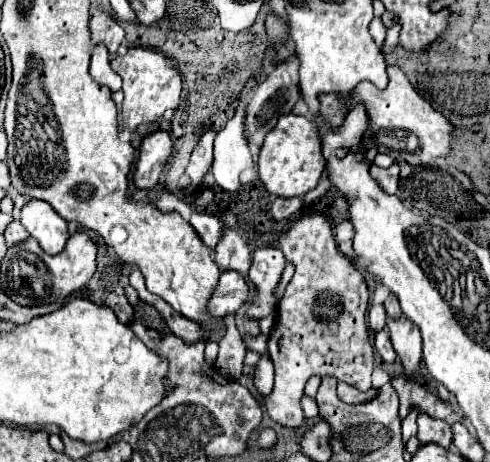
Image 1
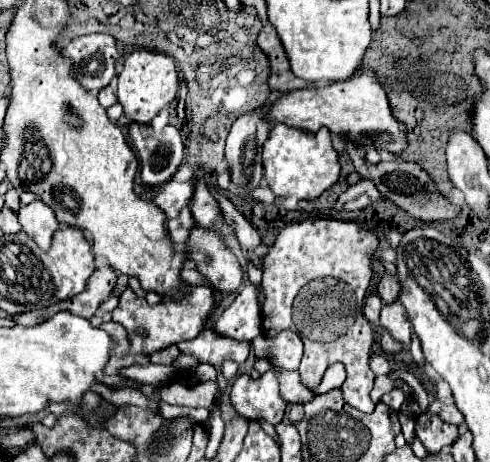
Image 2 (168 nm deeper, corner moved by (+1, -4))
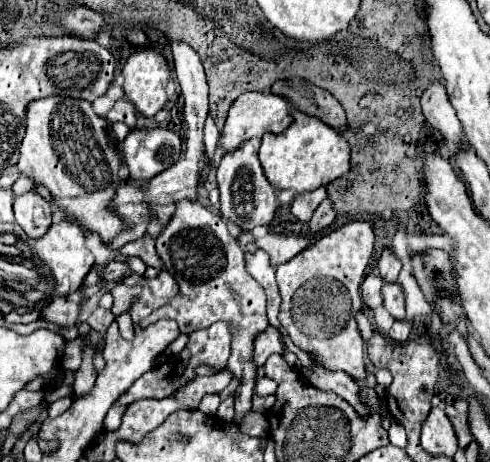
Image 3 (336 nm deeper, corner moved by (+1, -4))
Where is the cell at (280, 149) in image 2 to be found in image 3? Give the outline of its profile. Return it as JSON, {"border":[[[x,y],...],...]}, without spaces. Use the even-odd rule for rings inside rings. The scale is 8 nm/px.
{"border":[[[293,111],[291,117],[293,123],[287,127],[287,131],[279,135],[267,133],[261,139],[259,161],[269,183],[277,189],[293,189],[297,193],[305,193],[317,187],[325,187],[333,179],[341,177],[349,169],[351,157],[351,147],[343,135],[303,111]]]}

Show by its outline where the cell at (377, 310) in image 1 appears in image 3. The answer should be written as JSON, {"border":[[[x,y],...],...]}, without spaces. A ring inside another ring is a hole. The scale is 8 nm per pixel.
{"border":[[[369,273],[361,283],[361,297],[369,309],[375,309],[381,305],[381,285],[383,285],[383,279],[377,273]]]}

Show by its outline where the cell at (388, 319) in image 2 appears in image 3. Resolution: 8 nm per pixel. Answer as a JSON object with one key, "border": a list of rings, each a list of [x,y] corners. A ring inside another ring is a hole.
{"border":[[[383,283],[383,305],[395,319],[405,319],[405,297],[399,283]]]}

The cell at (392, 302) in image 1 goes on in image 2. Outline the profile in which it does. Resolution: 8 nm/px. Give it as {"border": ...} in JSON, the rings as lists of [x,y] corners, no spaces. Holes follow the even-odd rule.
{"border":[[[383,275],[383,279],[379,281],[379,287],[377,287],[377,293],[379,293],[383,303],[387,303],[387,305],[395,303],[395,299],[399,297],[399,283],[397,283],[397,279],[393,279],[389,275]]]}

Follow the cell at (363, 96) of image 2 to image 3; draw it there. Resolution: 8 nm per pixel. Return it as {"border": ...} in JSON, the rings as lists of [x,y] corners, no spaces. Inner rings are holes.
{"border":[[[241,93],[235,103],[229,109],[225,127],[221,131],[219,139],[219,149],[223,153],[235,151],[243,141],[249,139],[261,139],[263,133],[281,133],[287,129],[287,123],[291,123],[291,111],[293,105],[287,103],[287,99],[273,95],[273,93]]]}

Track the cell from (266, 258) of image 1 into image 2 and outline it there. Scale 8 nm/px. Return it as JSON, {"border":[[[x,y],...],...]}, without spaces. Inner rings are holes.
{"border":[[[245,285],[231,307],[217,319],[217,333],[237,339],[237,341],[253,341],[261,335],[261,287]]]}

